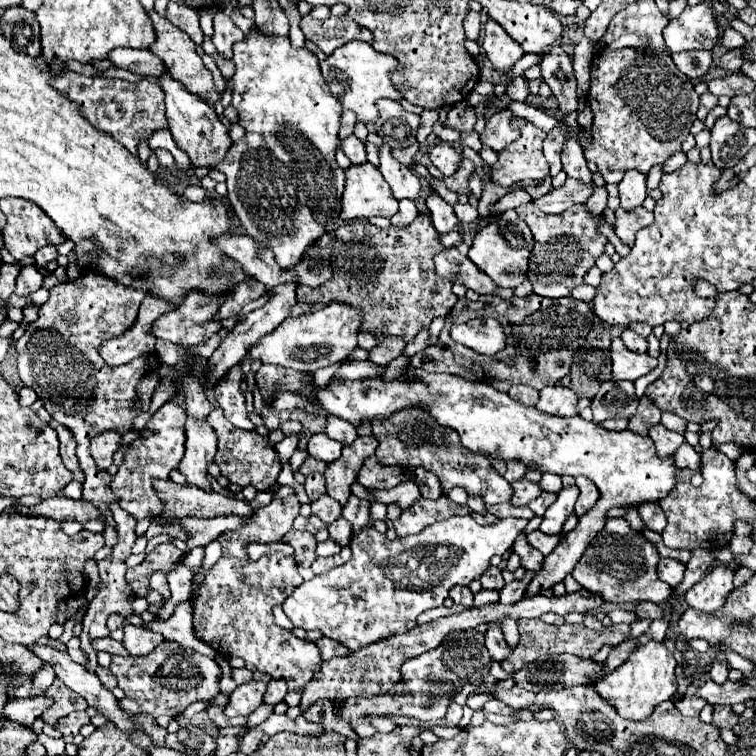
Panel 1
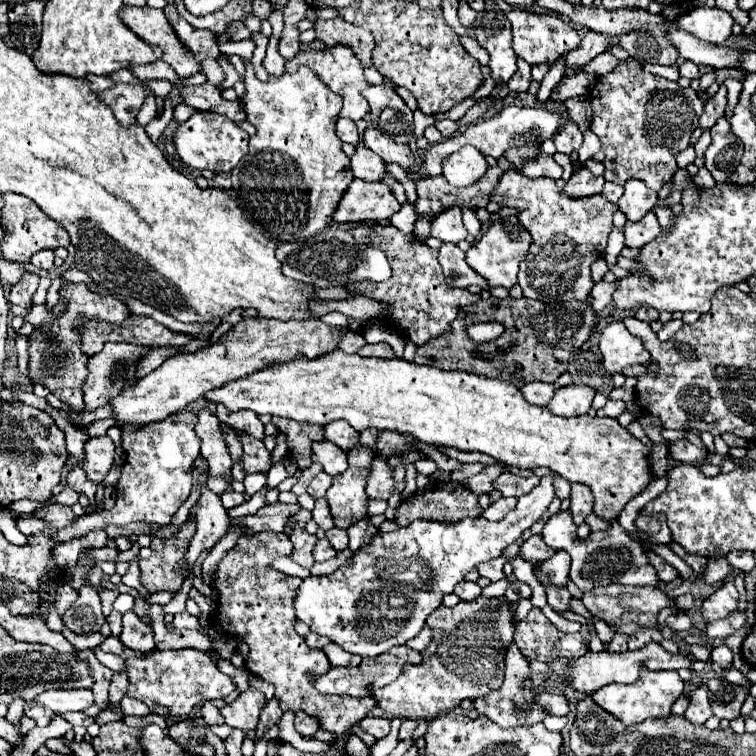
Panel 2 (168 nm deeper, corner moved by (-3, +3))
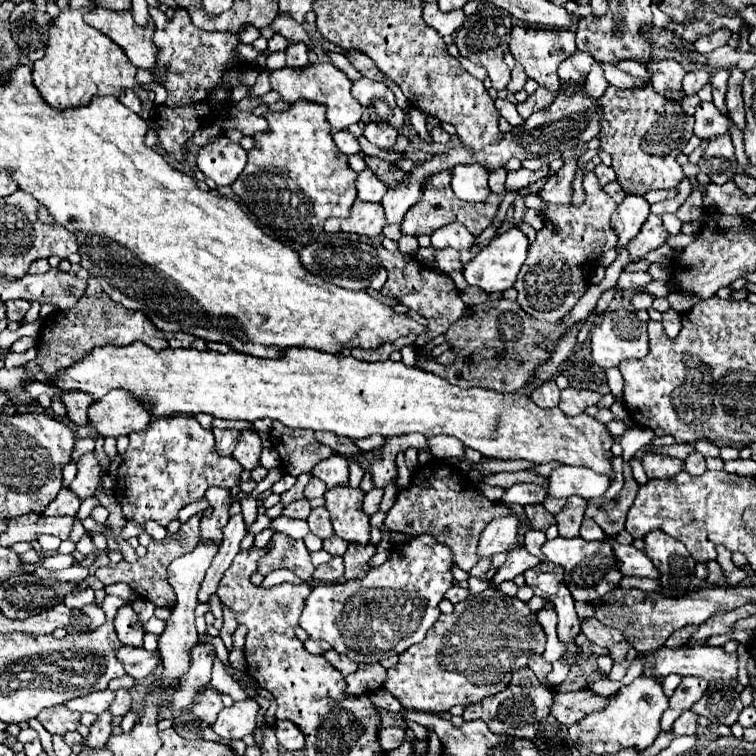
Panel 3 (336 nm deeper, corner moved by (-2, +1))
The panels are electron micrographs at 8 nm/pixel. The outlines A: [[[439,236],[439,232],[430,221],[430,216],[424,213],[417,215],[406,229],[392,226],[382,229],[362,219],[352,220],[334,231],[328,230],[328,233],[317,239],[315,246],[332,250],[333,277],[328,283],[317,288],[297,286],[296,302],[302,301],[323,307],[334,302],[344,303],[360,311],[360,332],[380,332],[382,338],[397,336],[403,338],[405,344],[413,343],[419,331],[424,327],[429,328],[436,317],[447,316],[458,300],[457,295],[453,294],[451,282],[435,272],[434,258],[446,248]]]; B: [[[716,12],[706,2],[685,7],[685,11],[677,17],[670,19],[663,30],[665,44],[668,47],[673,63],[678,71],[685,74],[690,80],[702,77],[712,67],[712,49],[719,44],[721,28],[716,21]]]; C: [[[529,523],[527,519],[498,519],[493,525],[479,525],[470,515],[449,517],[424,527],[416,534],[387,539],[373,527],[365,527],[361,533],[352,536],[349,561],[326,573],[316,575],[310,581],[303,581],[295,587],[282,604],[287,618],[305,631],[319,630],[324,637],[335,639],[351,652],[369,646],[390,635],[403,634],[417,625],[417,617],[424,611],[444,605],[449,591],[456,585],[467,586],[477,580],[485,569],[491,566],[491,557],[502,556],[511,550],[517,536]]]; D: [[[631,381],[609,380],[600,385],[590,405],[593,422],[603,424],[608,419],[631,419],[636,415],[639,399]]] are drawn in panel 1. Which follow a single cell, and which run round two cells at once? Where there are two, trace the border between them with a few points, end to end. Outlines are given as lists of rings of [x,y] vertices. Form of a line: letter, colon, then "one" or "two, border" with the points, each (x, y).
A: one
B: two, border (710, 51), (707, 49), (694, 49), (692, 51), (677, 51), (671, 54)
C: one
D: one

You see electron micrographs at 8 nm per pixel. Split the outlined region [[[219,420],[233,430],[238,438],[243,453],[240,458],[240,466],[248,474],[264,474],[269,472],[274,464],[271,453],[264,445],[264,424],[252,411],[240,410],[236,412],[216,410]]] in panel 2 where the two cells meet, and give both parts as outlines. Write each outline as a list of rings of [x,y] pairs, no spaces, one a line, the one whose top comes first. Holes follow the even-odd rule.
[[[216,410],[216,415],[219,420],[235,431],[243,431],[263,440],[265,438],[264,424],[259,420],[252,411],[240,410],[236,412],[226,410]]]
[[[235,431],[235,435],[244,453],[240,458],[240,466],[242,466],[246,475],[266,475],[274,463],[264,441],[243,431]]]

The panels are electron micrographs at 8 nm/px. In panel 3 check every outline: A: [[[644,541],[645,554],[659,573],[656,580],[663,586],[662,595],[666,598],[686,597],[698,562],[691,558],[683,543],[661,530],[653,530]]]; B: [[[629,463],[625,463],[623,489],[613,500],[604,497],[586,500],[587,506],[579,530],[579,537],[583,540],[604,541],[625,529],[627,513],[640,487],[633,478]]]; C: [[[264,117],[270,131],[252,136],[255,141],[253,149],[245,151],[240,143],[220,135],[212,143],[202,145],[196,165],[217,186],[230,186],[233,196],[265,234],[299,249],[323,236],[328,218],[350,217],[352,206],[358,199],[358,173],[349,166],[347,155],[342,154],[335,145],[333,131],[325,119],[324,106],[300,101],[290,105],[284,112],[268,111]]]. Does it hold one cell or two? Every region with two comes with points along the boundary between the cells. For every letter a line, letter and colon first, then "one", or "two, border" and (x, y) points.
A: one
B: two, border (584, 517), (589, 517), (593, 520), (607, 536)
C: two, border (248, 151), (246, 163), (231, 186)

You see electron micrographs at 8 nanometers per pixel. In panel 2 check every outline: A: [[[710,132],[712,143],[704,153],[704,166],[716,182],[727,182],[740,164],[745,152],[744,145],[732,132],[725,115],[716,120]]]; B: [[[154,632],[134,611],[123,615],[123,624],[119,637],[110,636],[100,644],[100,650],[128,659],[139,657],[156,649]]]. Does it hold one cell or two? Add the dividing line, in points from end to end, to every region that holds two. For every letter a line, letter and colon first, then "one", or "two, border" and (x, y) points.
A: one
B: two, border (119, 637), (119, 640), (126, 647), (141, 654)

